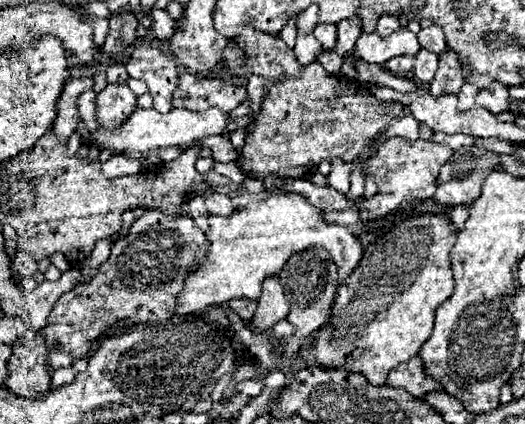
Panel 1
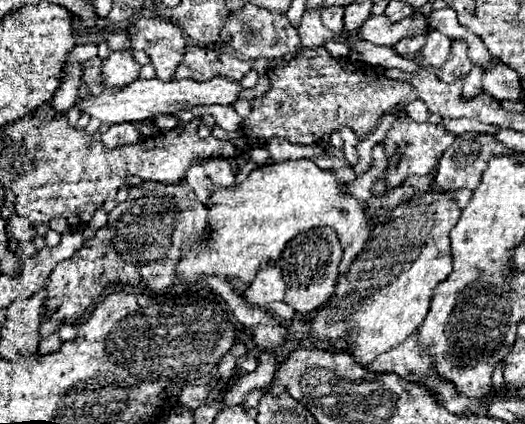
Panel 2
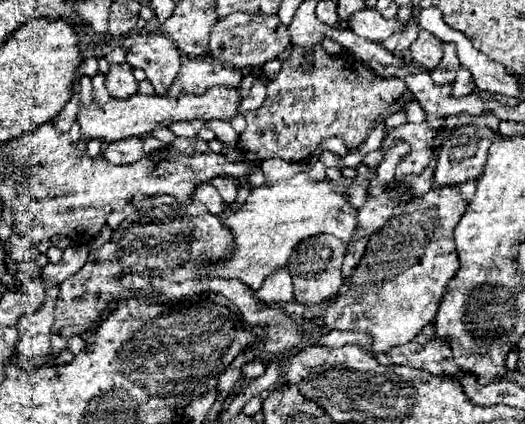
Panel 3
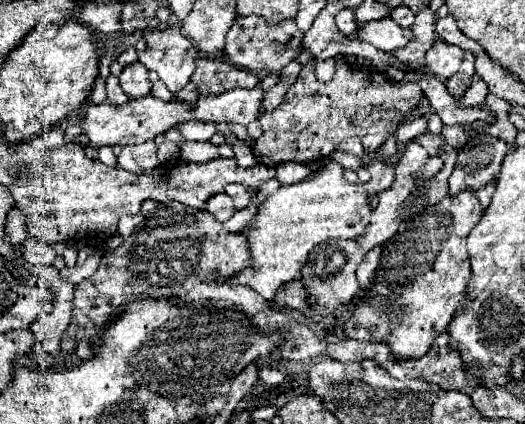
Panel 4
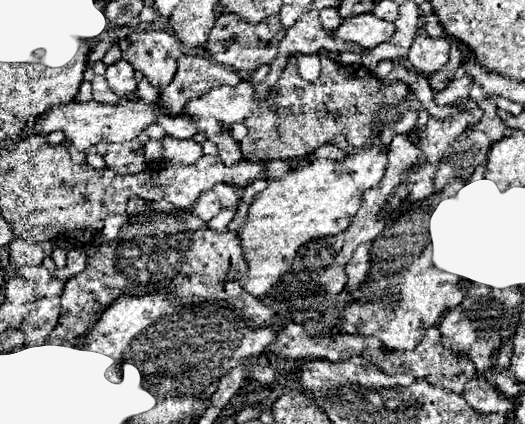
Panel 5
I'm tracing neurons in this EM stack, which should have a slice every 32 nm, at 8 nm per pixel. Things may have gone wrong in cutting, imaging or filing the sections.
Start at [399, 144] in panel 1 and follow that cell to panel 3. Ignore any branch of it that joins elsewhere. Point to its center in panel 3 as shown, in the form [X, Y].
[422, 139]

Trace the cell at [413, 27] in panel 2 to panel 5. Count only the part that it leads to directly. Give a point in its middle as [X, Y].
[365, 31]

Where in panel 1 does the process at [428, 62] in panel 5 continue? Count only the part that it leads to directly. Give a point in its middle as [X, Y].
[426, 68]

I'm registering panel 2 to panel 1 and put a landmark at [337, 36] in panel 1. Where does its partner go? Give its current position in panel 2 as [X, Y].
[343, 20]

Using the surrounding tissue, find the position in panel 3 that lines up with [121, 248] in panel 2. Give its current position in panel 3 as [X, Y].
[132, 261]

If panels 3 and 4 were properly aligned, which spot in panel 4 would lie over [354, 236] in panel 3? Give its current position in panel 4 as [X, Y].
[368, 241]

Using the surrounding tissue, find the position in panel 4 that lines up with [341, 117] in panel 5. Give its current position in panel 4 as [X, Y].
[355, 121]

